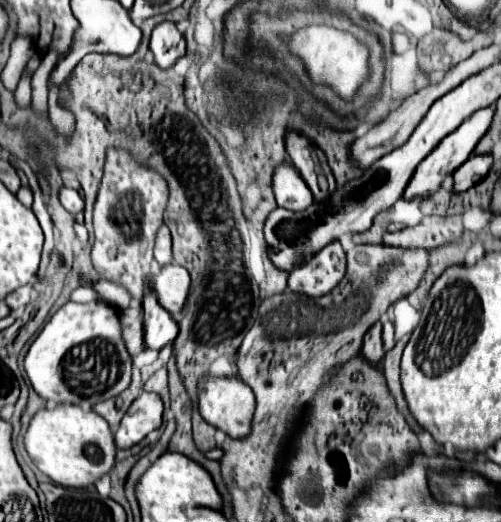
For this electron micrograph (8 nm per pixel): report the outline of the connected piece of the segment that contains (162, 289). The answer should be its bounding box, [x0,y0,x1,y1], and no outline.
[150,264,190,314]

